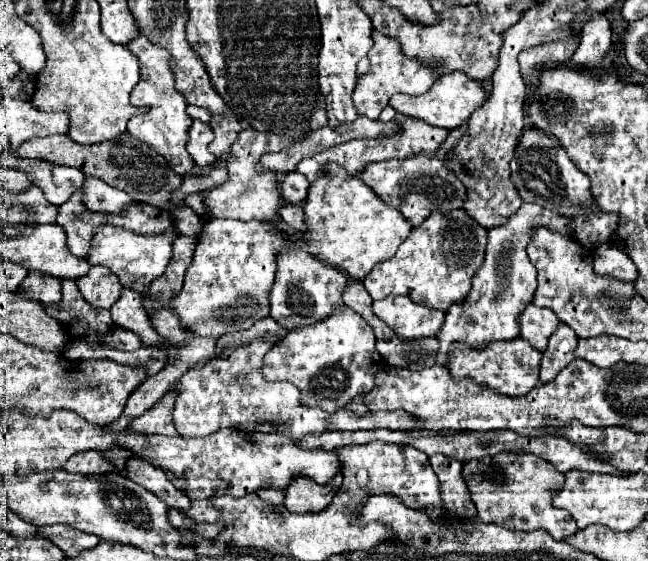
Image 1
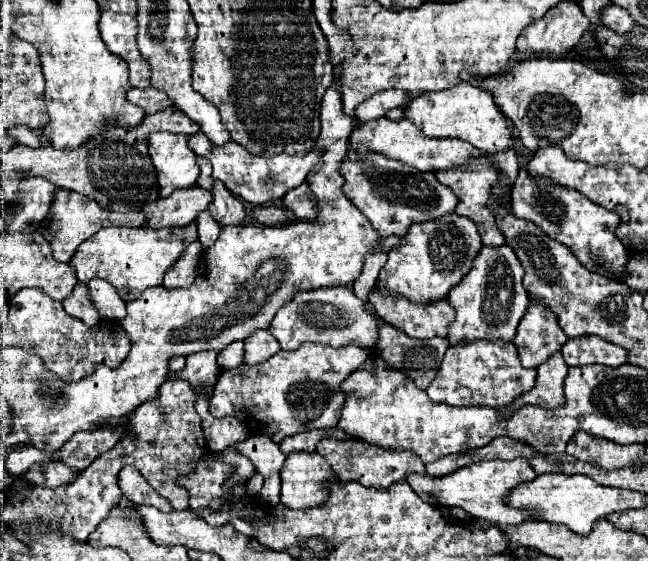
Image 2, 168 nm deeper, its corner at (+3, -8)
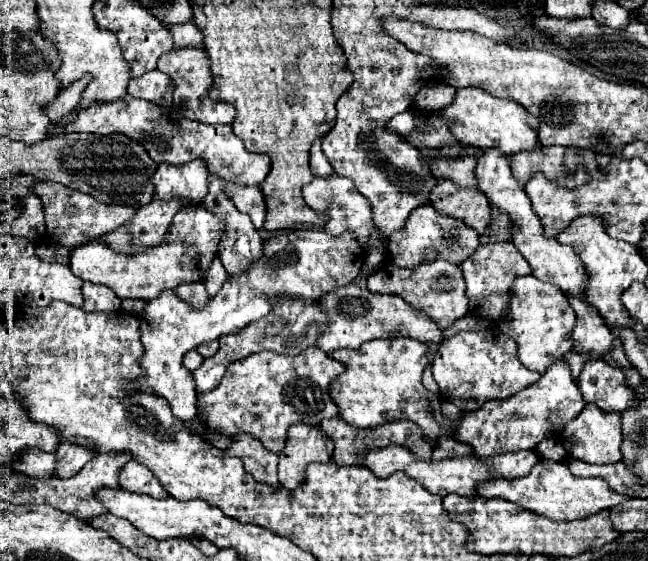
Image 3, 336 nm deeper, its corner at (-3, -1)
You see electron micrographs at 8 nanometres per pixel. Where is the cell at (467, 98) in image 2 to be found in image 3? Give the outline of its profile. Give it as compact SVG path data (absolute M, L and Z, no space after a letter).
M476 87L456 89L454 101L442 107L438 113L448 121L450 133L456 137L456 141L464 145L496 147L504 153L532 151L538 147L538 137L536 137L538 121L530 117L520 103L512 99L492 97L490 93L484 93L484 89L476 89Z

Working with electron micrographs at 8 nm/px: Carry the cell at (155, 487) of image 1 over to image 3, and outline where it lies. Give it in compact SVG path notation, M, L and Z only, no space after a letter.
M128 461L120 469L120 487L132 493L144 493L154 499L168 499L170 495L160 485L160 481L138 461Z

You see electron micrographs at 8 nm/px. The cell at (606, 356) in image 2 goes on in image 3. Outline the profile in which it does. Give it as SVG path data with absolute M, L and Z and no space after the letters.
M572 299L570 305L576 311L576 327L572 333L574 351L590 355L590 359L604 359L612 351L614 343L608 325L596 313L596 309L586 305L584 301Z

